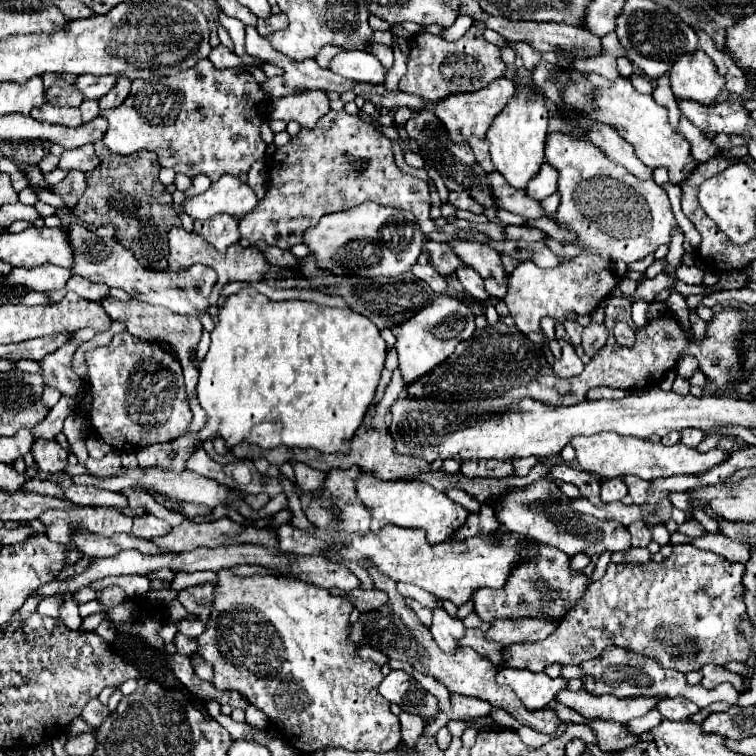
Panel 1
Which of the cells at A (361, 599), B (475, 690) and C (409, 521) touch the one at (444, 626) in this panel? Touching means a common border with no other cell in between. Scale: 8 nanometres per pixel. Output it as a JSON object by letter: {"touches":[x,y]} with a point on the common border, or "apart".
{"A":"apart","B":{"touches":[438,645]},"C":"apart"}

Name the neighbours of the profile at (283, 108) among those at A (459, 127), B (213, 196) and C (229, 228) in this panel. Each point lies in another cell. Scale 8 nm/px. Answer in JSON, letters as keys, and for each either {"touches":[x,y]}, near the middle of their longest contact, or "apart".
{"A":"apart","B":"apart","C":"apart"}

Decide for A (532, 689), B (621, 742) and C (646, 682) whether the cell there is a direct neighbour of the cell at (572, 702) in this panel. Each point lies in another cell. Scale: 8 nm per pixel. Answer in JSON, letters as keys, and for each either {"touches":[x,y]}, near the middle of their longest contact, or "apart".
{"A":{"touches":[559,692]},"B":{"touches":[607,720]},"C":{"touches":[619,697]}}

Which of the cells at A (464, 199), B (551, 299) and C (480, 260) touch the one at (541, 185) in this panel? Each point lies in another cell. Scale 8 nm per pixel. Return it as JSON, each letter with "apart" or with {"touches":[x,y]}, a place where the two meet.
{"A":"apart","B":{"touches":[557,173]},"C":"apart"}

